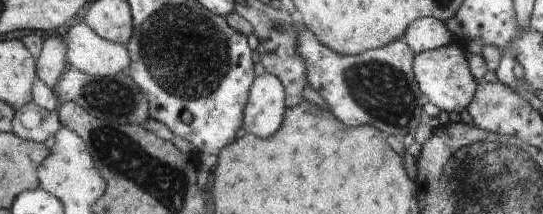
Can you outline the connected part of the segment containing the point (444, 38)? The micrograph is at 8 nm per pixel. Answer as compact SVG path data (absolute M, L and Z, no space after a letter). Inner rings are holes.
M422 18L411 24L405 32L405 38L414 52L421 53L444 47L450 42L450 32L436 18Z

